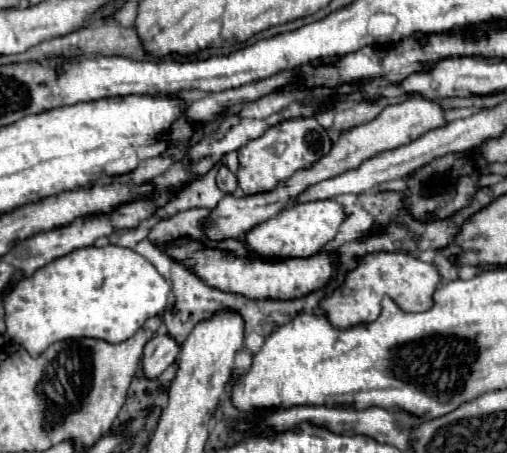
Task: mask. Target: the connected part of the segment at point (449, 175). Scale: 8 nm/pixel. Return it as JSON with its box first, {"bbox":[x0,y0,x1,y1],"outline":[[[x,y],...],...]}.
{"bbox":[404,151,482,221],"outline":[[[462,151],[462,153],[448,153],[440,159],[434,159],[432,163],[412,171],[404,181],[408,183],[408,193],[404,195],[404,207],[406,211],[412,213],[412,217],[416,221],[428,221],[428,219],[448,219],[452,217],[454,213],[458,213],[460,209],[468,207],[474,193],[480,189],[478,187],[478,181],[480,181],[482,173],[480,173],[480,167],[478,167],[478,159],[476,159],[476,153],[474,151]]]}

